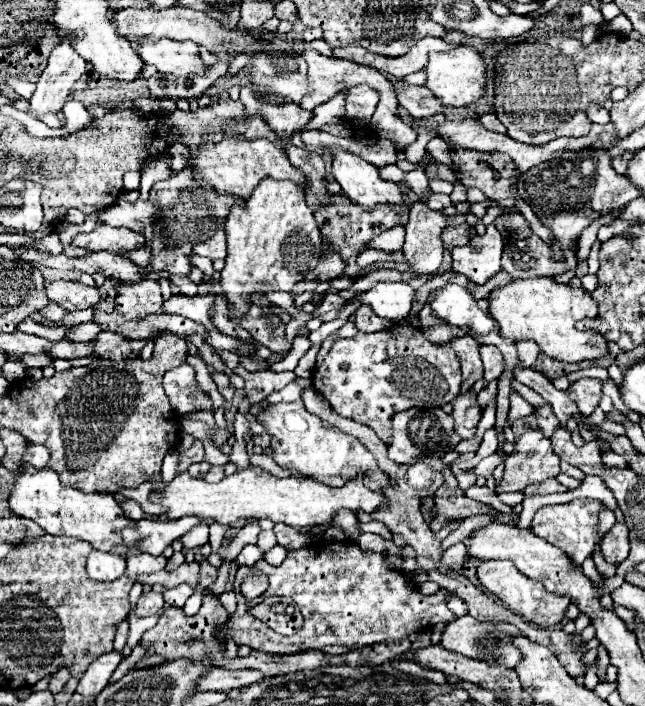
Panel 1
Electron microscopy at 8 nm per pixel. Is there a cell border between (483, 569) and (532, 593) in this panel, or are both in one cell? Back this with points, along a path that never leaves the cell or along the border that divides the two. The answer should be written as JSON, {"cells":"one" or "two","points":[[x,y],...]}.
{"cells":"one","points":[[485,577]]}

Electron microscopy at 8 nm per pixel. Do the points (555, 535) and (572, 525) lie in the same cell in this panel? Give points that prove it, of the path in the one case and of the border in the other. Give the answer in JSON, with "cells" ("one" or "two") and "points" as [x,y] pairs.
{"cells":"one","points":[[562,523]]}

